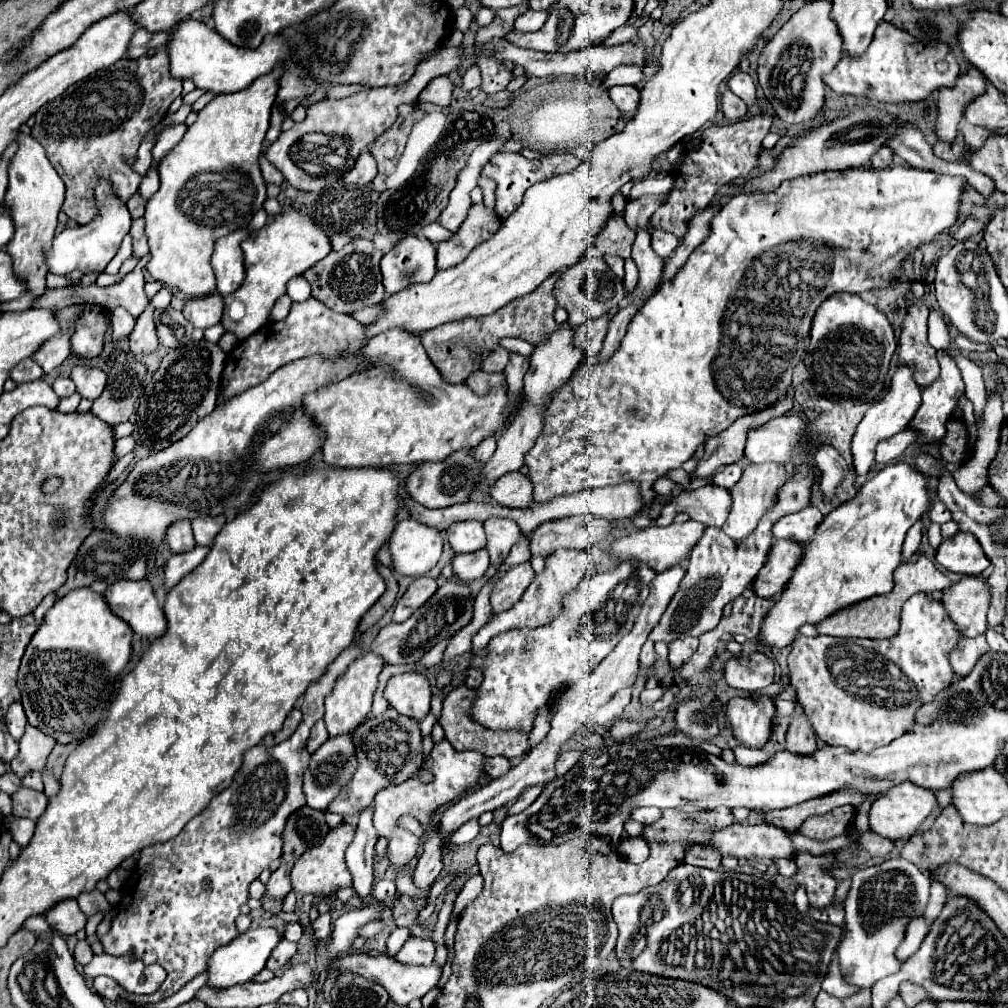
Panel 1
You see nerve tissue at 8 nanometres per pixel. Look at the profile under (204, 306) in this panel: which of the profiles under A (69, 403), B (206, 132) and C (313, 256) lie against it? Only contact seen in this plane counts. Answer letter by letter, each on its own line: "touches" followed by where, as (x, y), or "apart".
A: apart
B: touches (202, 296)
C: touches (223, 309)

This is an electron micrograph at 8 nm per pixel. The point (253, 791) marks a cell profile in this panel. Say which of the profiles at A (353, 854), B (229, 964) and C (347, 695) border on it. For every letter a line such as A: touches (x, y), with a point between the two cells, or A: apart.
A: apart
B: touches (218, 948)
C: touches (334, 683)

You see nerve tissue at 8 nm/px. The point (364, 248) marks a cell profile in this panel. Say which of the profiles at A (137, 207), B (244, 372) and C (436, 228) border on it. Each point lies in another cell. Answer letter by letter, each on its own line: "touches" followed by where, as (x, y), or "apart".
A: apart
B: touches (328, 306)
C: apart

